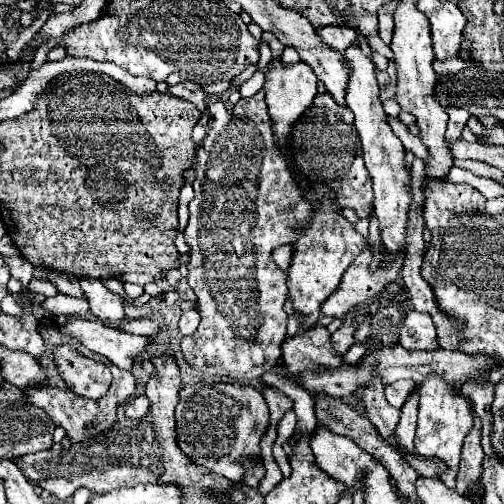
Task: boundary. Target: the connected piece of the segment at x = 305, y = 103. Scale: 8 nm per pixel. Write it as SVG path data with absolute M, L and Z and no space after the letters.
M276 57L276 59L272 59L268 63L264 91L266 91L268 113L270 113L270 117L274 121L274 135L278 137L282 153L286 153L286 139L290 137L292 123L298 119L298 115L302 115L312 105L312 99L316 95L316 85L318 85L318 77L314 75L314 71L310 69L308 63L298 61L298 63L288 65L280 57Z

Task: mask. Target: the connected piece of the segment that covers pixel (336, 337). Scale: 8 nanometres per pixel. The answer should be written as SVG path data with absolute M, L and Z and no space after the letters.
M344 323L338 331L332 333L332 347L338 353L346 353L348 347L354 343L354 331L356 331L358 323Z

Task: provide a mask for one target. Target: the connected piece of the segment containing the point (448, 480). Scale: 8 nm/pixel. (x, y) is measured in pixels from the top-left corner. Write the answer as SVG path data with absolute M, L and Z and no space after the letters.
M430 375L430 379L424 379L420 385L420 405L418 405L418 429L414 437L416 453L422 457L438 457L442 459L450 469L440 473L438 477L442 483L450 489L454 489L456 473L458 473L458 461L460 461L460 447L468 431L472 429L472 401L464 397L460 391L456 391L452 385L448 385L444 379L438 379L438 375Z

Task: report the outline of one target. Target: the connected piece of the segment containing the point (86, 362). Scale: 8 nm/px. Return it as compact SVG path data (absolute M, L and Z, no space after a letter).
M70 345L56 347L54 359L62 379L74 393L82 397L98 399L108 391L112 383L112 375L104 363L78 355L78 351L72 349Z

